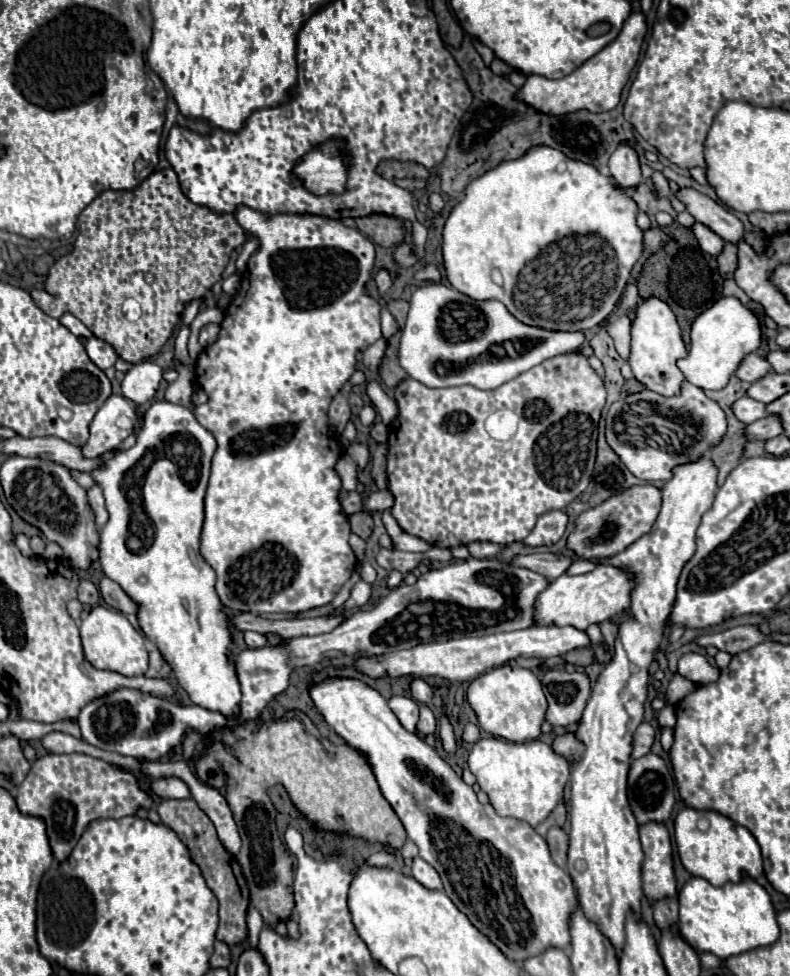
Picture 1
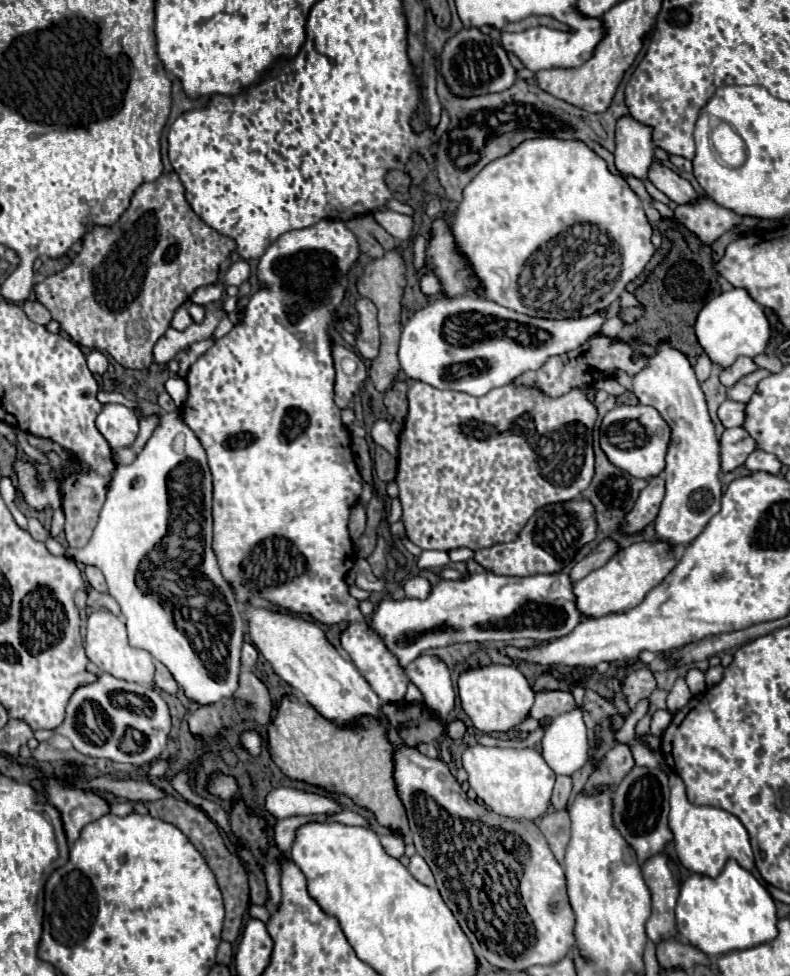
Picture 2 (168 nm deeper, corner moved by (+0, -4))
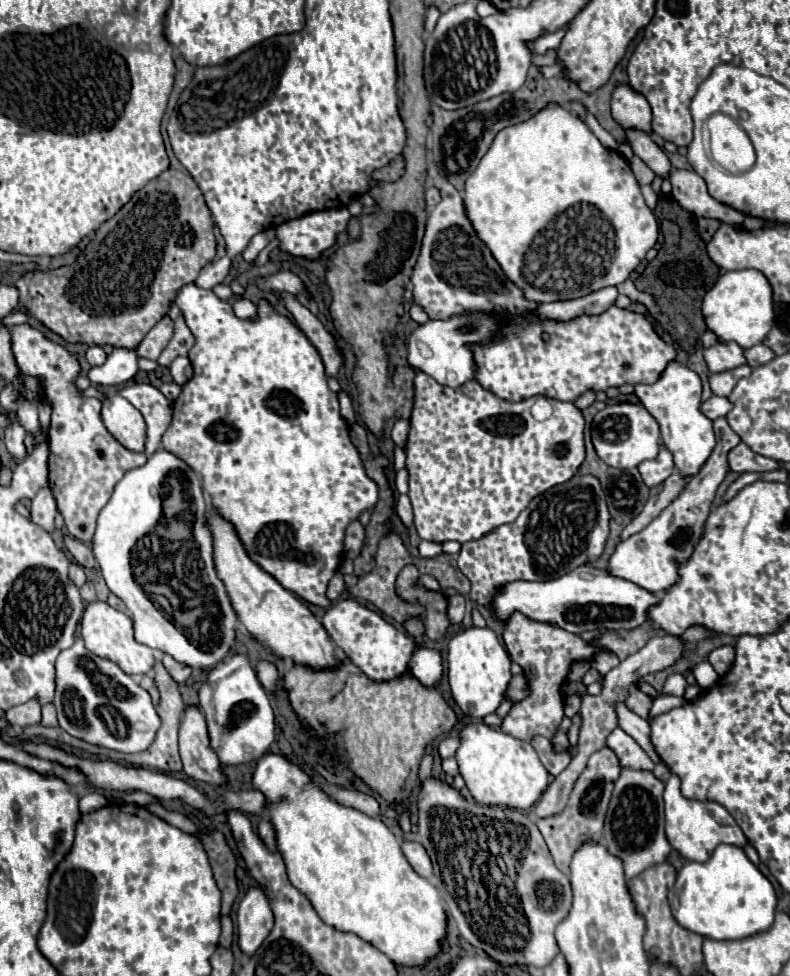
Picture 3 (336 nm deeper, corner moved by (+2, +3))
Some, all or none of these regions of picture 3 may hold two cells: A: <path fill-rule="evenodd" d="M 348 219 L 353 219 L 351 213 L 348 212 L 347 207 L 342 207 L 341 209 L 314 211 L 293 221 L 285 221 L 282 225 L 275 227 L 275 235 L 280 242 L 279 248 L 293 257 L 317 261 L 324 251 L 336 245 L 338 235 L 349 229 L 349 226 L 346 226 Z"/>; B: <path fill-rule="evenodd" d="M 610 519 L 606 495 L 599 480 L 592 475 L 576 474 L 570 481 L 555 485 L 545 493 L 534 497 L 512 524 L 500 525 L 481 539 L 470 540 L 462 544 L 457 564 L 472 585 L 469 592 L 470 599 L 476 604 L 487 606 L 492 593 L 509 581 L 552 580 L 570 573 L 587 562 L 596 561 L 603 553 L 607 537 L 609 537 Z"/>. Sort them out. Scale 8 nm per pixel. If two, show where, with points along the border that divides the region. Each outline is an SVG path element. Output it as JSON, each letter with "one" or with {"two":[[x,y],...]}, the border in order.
{"A":"one","B":"one"}

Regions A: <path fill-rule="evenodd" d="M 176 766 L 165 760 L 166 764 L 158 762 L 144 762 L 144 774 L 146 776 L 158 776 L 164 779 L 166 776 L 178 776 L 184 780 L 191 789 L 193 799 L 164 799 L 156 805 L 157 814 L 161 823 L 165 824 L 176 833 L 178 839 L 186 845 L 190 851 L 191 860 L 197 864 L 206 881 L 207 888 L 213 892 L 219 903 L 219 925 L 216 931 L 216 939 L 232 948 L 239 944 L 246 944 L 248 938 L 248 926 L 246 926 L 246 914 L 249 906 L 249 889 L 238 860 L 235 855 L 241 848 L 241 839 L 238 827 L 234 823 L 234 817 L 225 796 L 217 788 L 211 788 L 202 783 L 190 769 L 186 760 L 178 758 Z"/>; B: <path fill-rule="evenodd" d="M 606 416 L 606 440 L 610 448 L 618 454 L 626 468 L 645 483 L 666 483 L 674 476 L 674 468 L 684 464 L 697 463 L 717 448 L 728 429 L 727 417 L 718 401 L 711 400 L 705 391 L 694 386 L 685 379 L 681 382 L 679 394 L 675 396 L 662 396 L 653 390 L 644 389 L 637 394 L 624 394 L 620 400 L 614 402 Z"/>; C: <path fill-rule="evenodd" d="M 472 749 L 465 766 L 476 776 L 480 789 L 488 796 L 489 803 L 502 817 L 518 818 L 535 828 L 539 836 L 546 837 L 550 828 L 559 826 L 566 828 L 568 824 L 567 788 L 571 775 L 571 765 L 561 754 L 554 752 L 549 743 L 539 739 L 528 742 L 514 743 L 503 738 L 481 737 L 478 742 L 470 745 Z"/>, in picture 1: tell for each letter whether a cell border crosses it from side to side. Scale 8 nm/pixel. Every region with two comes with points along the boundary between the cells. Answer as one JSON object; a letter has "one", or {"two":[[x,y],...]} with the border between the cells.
{"A":{"two":[[193,798],[213,824],[219,841],[234,855]]},"B":"one","C":{"two":[[565,800],[550,813],[536,828]]}}

